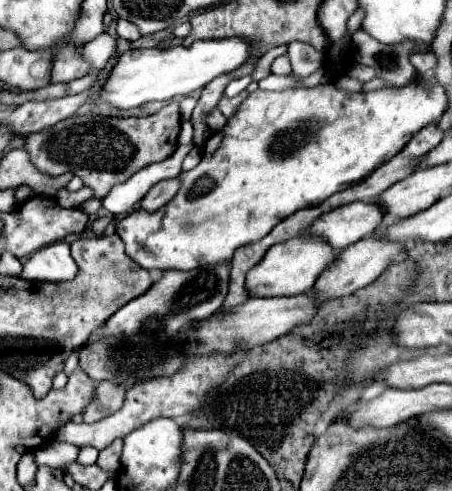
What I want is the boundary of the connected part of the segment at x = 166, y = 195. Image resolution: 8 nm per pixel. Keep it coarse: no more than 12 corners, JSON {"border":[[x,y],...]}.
{"border":[[162,180],[140,200],[146,212],[156,212],[174,198],[180,180]]}

